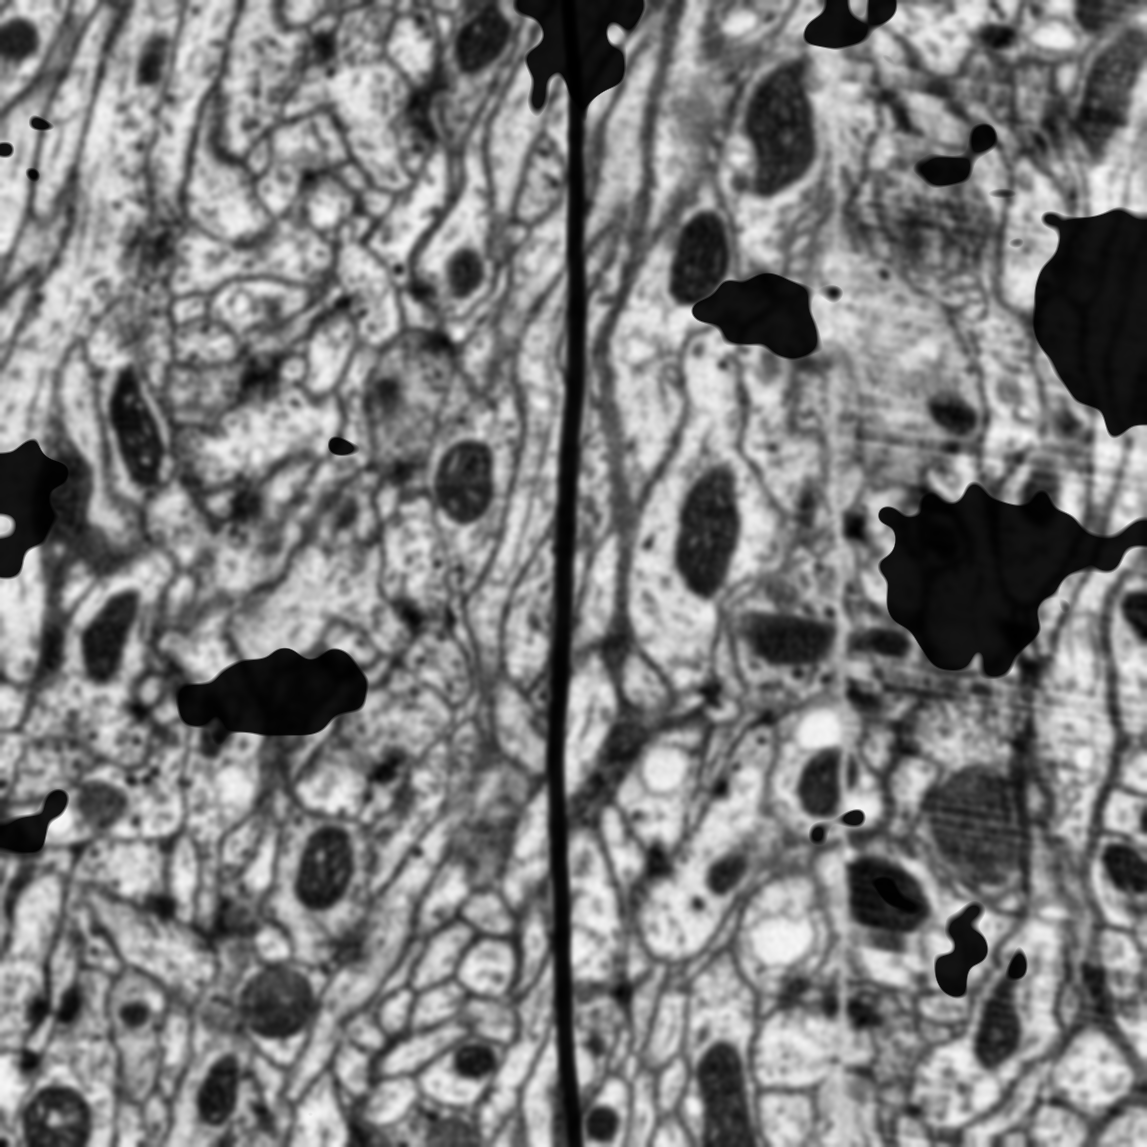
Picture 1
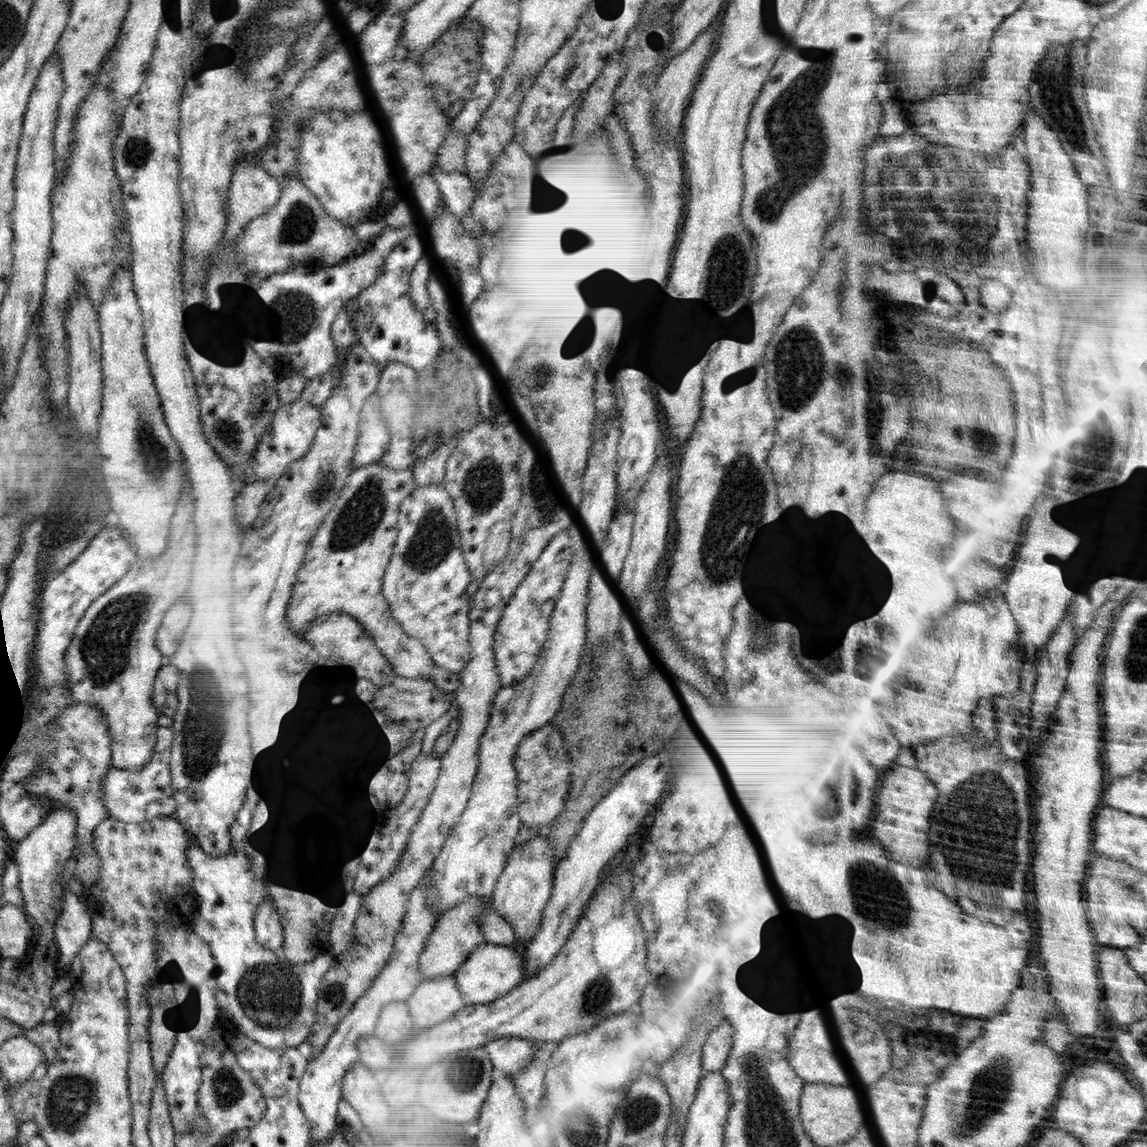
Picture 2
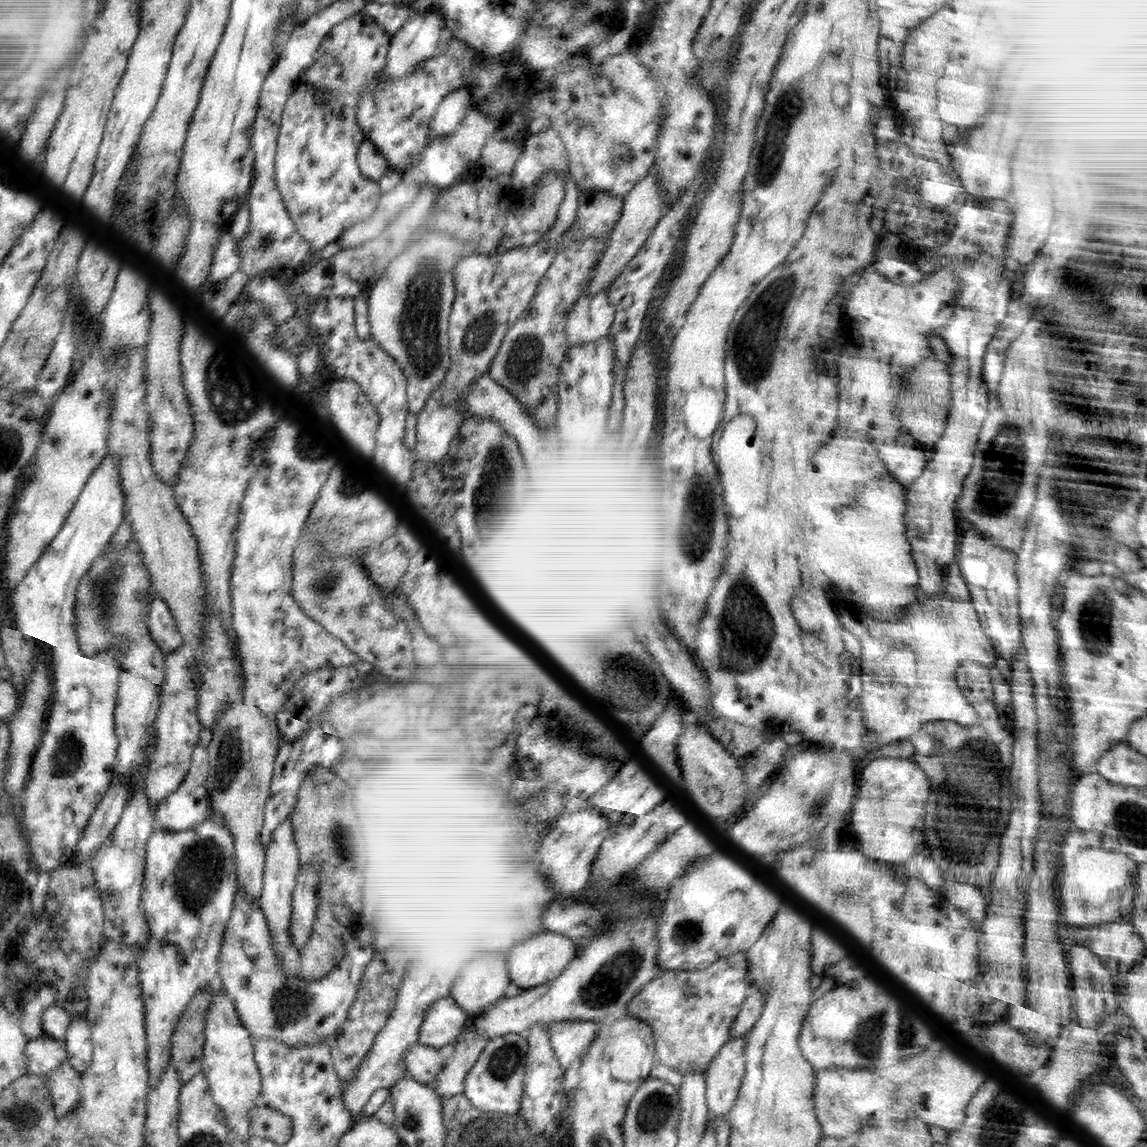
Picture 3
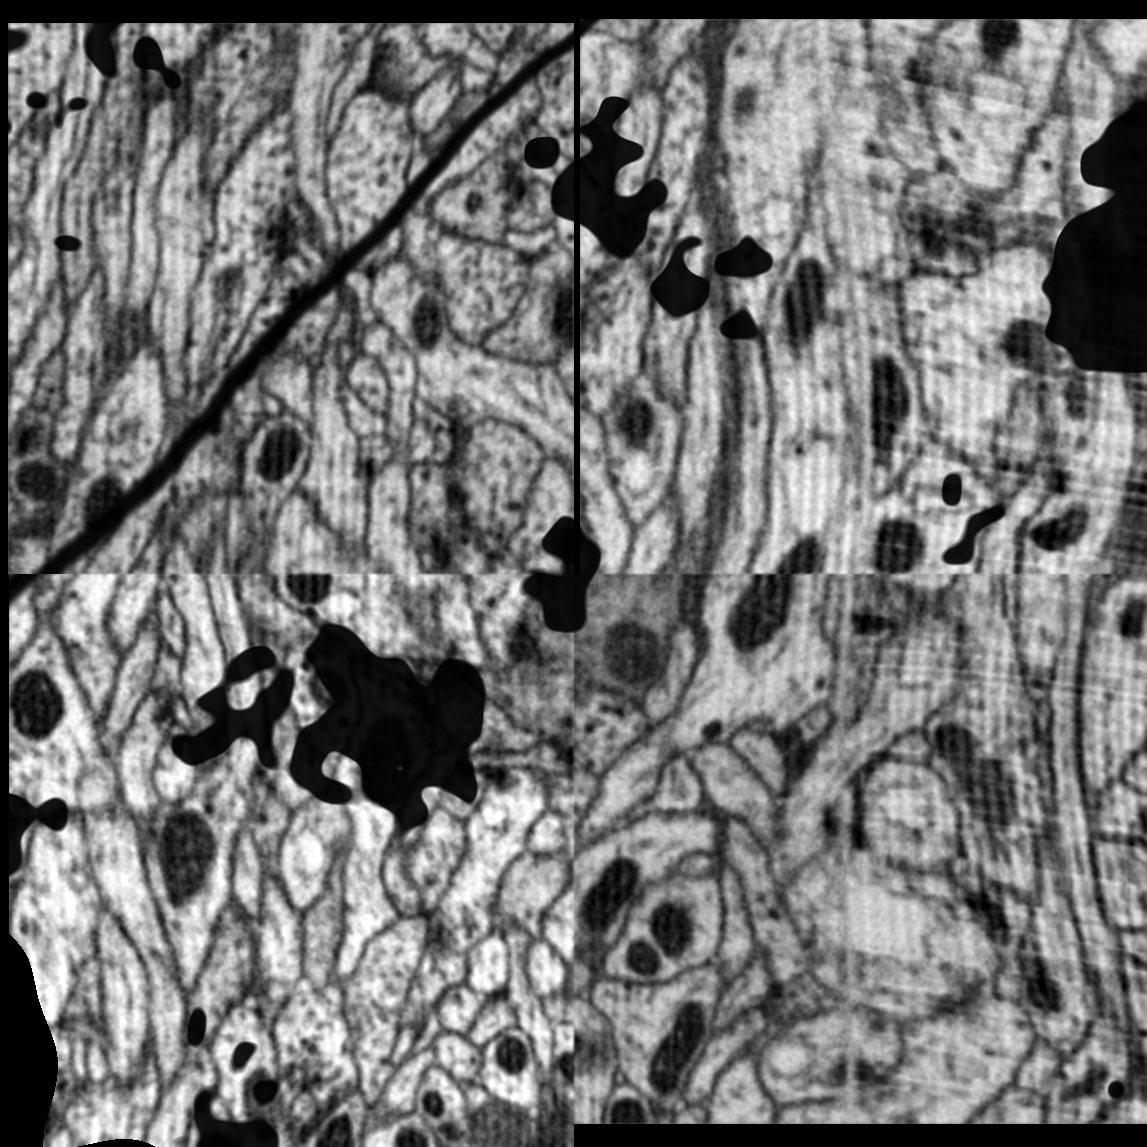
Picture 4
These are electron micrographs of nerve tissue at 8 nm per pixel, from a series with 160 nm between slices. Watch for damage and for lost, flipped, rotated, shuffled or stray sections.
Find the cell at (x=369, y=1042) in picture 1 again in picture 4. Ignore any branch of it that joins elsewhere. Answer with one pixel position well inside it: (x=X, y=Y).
(x=457, y=1055)

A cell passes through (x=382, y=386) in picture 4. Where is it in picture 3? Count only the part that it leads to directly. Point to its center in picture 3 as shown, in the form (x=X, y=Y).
(x=352, y=413)

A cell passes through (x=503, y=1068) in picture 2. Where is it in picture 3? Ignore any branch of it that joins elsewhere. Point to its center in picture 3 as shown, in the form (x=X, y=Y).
(x=571, y=1040)

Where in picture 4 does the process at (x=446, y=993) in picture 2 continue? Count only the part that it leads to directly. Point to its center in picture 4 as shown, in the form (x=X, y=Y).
(x=489, y=967)

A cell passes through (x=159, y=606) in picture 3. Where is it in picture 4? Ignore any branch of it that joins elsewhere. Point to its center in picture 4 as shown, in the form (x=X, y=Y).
(x=172, y=627)

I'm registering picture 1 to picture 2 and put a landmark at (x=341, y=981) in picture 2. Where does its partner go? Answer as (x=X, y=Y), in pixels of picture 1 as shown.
(x=354, y=978)

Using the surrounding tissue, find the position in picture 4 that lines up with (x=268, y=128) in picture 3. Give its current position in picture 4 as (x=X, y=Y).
(x=308, y=149)

